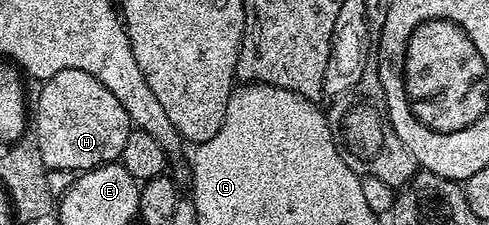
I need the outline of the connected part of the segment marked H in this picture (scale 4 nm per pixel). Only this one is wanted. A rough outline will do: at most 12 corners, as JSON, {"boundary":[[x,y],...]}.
{"boundary":[[85,70],[42,81],[35,135],[47,169],[116,163],[125,106]]}

